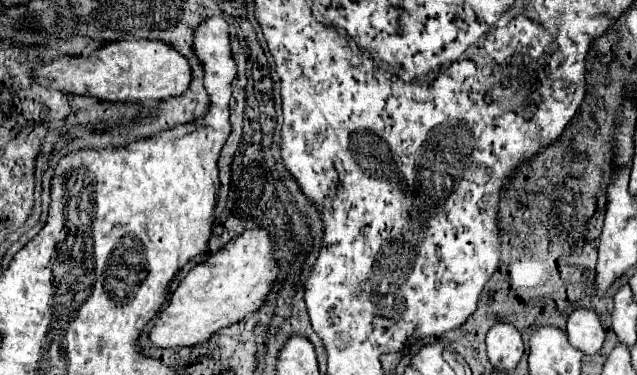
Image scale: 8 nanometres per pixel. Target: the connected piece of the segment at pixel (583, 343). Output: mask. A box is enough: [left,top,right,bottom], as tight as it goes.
[568,310,604,356]

